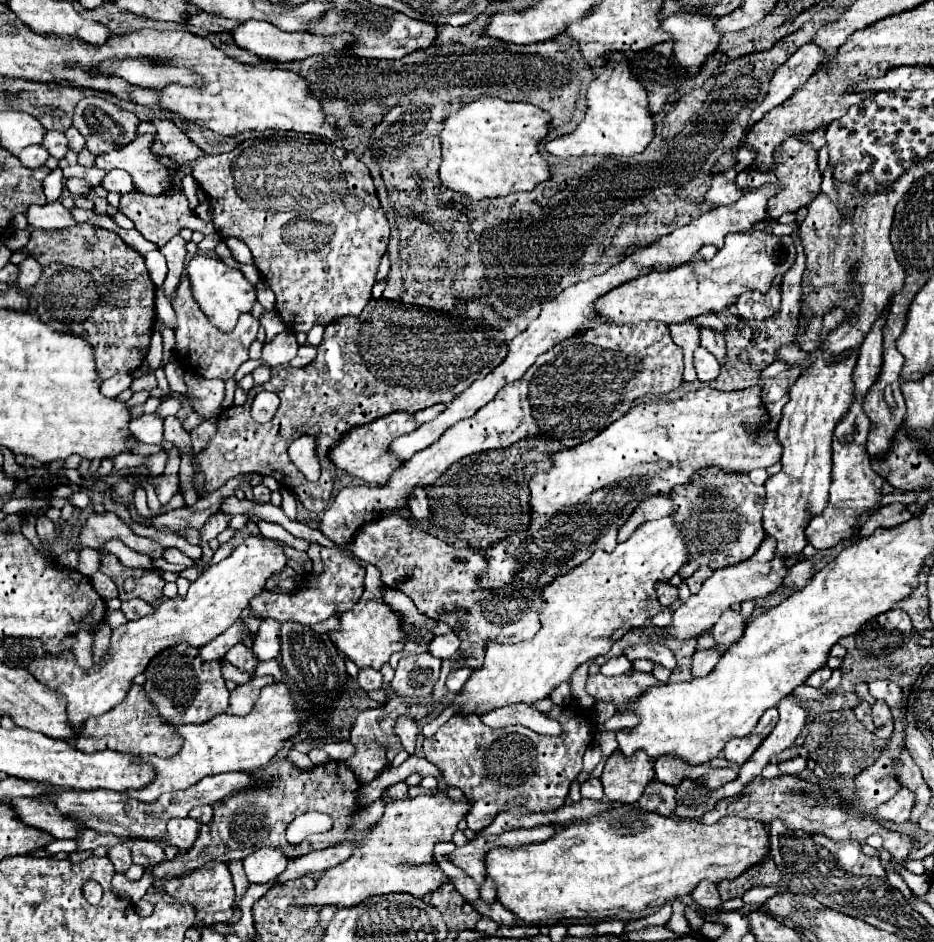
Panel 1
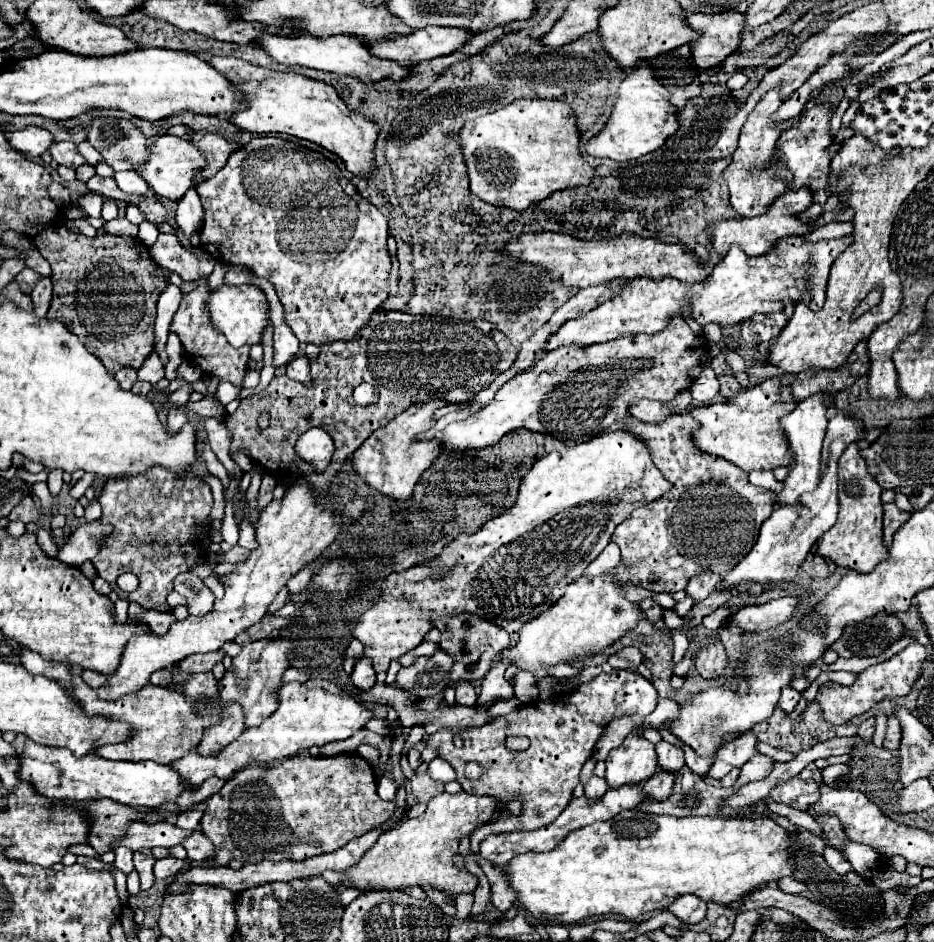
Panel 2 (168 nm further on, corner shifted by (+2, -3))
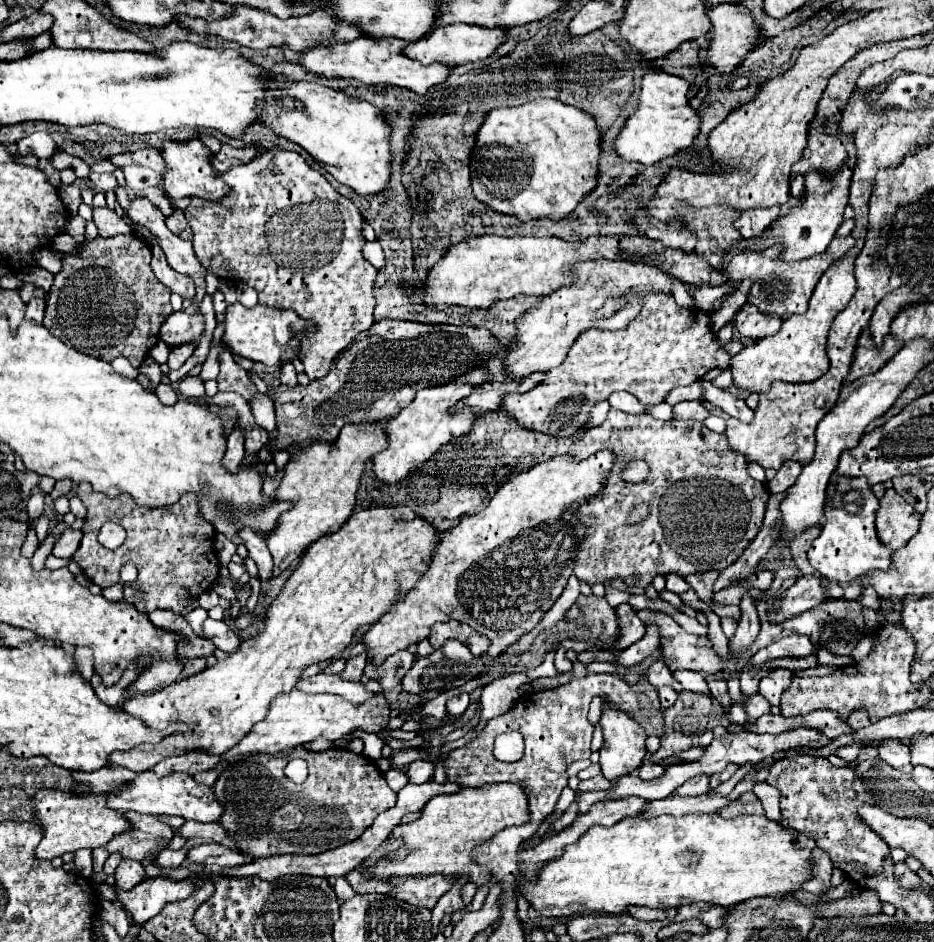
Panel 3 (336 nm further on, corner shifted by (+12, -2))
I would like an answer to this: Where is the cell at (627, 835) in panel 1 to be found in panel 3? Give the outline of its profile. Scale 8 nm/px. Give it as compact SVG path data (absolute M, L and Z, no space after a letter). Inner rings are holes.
M692 813L684 817L660 815L654 819L626 817L612 827L590 827L576 843L564 849L564 855L540 869L536 885L520 883L520 893L544 917L572 917L584 913L620 915L630 905L646 907L680 907L690 903L710 903L734 907L754 897L784 899L800 891L802 883L812 877L812 837L780 827L764 815L740 815L724 819L716 813Z

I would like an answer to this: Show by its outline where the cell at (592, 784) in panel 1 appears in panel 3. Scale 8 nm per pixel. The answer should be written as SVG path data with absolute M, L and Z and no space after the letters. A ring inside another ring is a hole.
M596 775L594 779L588 781L580 781L580 791L606 791L608 787L612 787L612 783L602 775Z

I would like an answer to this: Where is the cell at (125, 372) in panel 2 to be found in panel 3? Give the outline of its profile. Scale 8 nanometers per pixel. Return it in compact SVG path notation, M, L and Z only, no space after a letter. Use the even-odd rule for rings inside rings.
M126 357L114 359L114 361L112 361L112 367L114 367L116 373L120 373L120 375L124 375L124 377L128 377L128 379L136 379L136 377L138 377L138 369L132 367Z

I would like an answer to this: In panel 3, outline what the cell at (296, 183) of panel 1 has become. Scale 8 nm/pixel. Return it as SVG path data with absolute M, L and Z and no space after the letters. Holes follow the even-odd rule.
M264 151L260 153L254 161L242 165L242 167L234 167L226 173L222 173L222 179L232 187L230 195L224 197L220 203L212 203L212 201L202 201L200 197L192 197L192 203L188 205L188 209L184 211L186 215L186 221L188 225L192 227L194 231L194 251L196 251L196 257L200 259L200 263L204 265L204 269L220 279L228 279L228 281L242 281L246 283L248 287L252 287L256 293L258 293L258 303L260 305L266 305L266 307L274 307L274 309L294 309L302 319L308 319L308 321L314 321L316 323L316 333L312 333L308 339L302 341L302 349L300 349L300 357L302 357L302 363L304 363L304 369L306 369L306 375L308 379L320 379L324 375L328 375L330 367L332 367L332 361L336 359L336 355L362 331L370 329L372 323L374 323L374 317L372 317L372 311L374 311L374 305L376 305L376 299L374 299L374 279L378 275L378 269L374 269L362 255L362 247L364 247L364 237L362 237L362 215L358 211L358 207L342 197L318 171L314 171L312 167L308 167L308 163L298 155L298 153L290 153L290 151Z

